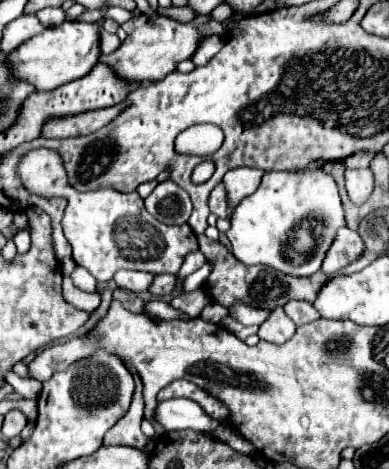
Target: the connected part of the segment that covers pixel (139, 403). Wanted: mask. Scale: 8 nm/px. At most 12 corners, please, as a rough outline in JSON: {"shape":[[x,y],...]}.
{"shape":[[142,385],[128,413],[106,433],[104,445],[146,447],[158,435],[146,437],[140,429],[144,419]]}

